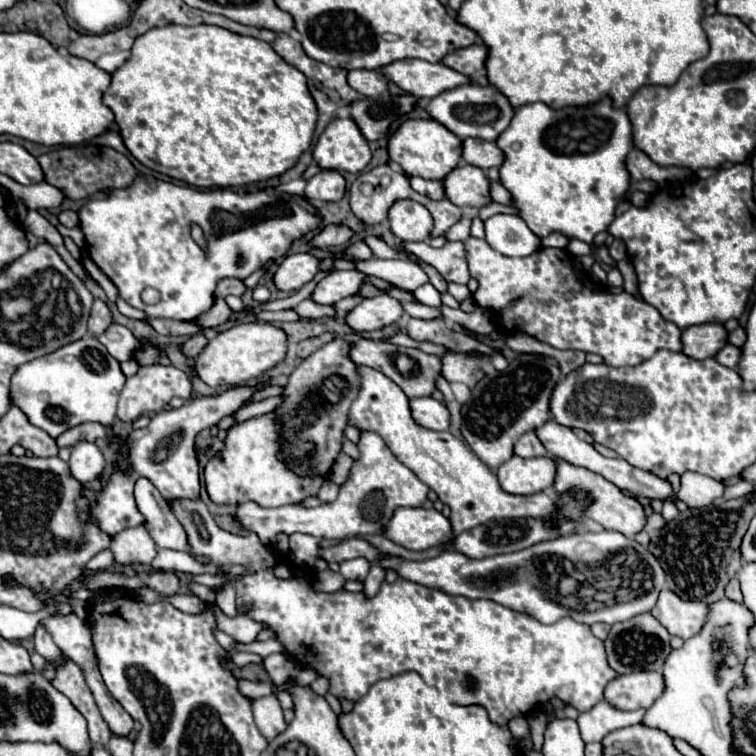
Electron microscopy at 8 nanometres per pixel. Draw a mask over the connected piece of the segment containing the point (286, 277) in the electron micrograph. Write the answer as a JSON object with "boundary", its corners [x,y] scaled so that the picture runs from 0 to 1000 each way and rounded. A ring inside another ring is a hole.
{"boundary":[[[411,336],[377,339],[361,365],[361,373],[374,386],[396,384],[401,376],[414,370],[414,365],[422,360],[419,349],[422,349],[422,344]]]}

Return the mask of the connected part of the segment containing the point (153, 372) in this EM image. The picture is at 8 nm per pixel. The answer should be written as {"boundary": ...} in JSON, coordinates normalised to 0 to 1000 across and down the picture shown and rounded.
{"boundary":[[[213,481],[184,487],[184,492],[179,497],[168,500],[168,505],[160,516],[160,526],[157,526],[157,537],[155,537],[155,553],[173,561],[189,548],[210,545],[213,540],[218,540],[224,534],[224,529],[229,524],[237,524],[242,529],[247,529],[253,524],[253,505],[247,503],[247,497],[239,489],[234,489],[229,484],[213,484]]]}

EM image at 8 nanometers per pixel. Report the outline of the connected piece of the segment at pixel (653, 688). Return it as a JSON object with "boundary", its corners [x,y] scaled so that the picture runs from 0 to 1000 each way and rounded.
{"boundary":[[[840,889],[811,897],[800,910],[800,926],[816,939],[843,939],[861,937],[874,915],[872,889]]]}

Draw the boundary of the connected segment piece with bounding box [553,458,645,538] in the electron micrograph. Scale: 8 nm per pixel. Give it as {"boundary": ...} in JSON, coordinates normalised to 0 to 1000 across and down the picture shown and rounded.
{"boundary":[[[731,606],[731,611],[737,616],[737,630],[734,630],[734,640],[731,640],[737,659],[742,659],[742,653],[753,653],[753,656],[766,653],[766,656],[776,659],[779,667],[776,667],[774,680],[779,685],[784,685],[787,690],[792,690],[800,701],[816,701],[816,704],[827,706],[829,712],[835,712],[837,706],[851,701],[853,680],[851,680],[851,669],[843,661],[827,656],[811,638],[800,635],[798,630],[790,630],[787,624],[779,624],[776,619],[763,619],[742,606]]]}

